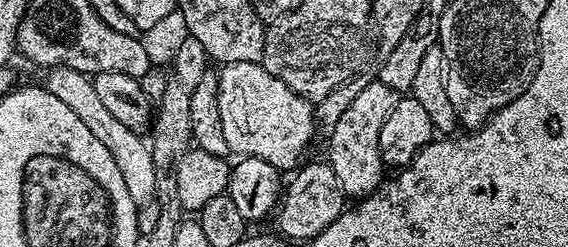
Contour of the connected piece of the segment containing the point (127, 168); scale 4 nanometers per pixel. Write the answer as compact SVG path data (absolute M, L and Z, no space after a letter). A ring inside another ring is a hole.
M62 65L50 68L49 73L43 81L44 88L49 90L55 99L60 99L66 107L71 107L75 111L75 116L91 130L91 135L111 151L111 159L115 159L115 167L119 167L119 172L123 175L123 183L127 183L127 191L131 194L131 199L139 207L144 207L156 198L157 187L155 185L155 163L153 162L152 148L147 144L140 132L136 129L123 127L111 111L99 99L99 95L93 86L92 76L88 73L80 73L74 69L68 69Z

